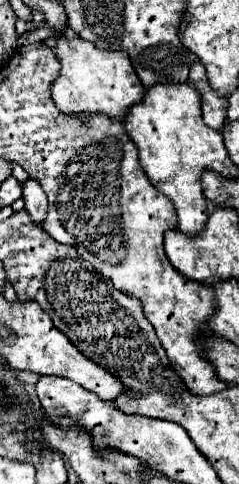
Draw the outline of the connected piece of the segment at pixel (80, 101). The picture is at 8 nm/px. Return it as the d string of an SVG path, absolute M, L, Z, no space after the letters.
M66 34L56 38L56 48L54 48L62 72L60 78L52 84L52 100L58 110L64 114L72 116L92 116L92 114L104 114L112 120L122 122L128 108L142 102L146 88L142 82L136 78L136 72L130 64L128 54L116 50L100 50L92 46L92 42L82 40L78 36L68 38Z

